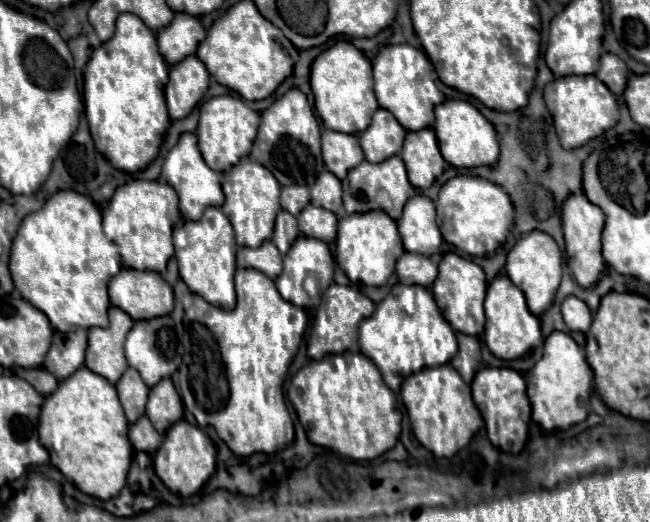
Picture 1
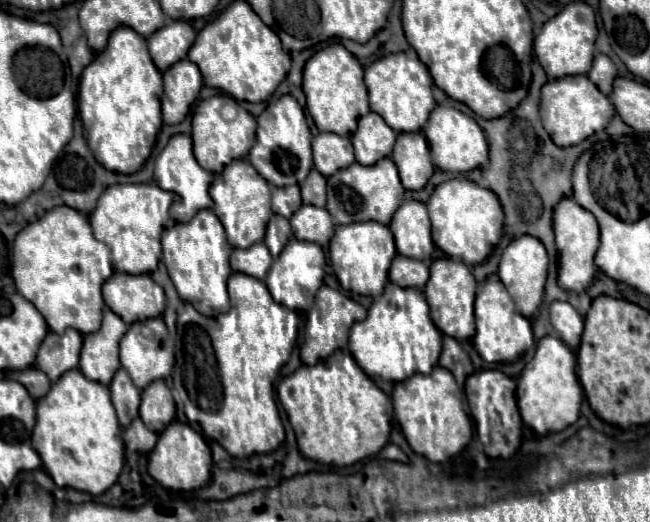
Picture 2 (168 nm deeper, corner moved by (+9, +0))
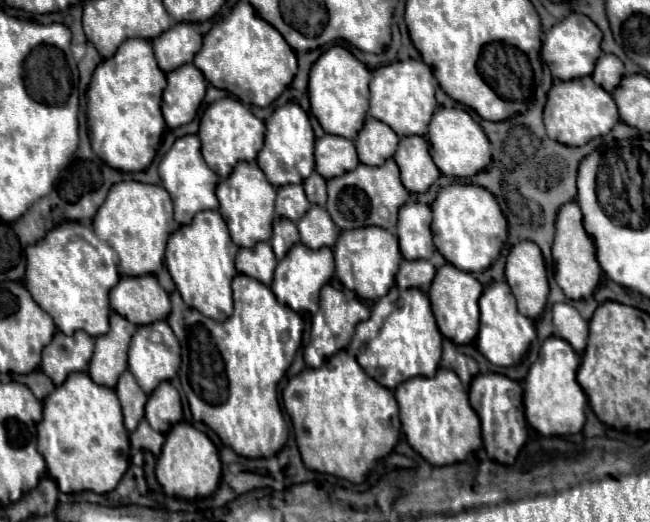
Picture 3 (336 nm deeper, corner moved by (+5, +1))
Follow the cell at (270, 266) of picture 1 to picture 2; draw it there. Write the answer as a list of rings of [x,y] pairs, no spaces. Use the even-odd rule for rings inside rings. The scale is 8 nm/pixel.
[[[262,242],[254,244],[246,250],[234,248],[232,256],[230,256],[230,266],[234,272],[242,272],[242,274],[254,276],[258,280],[266,280],[266,272],[270,270],[270,264],[272,264],[272,256]]]

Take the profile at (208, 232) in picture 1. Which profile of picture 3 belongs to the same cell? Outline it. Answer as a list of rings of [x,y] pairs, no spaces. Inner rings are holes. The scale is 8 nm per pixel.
[[[200,211],[190,225],[182,225],[170,235],[166,246],[166,267],[184,303],[202,315],[222,323],[233,313],[230,283],[236,275],[234,257],[238,247],[232,243],[226,221],[218,211]]]

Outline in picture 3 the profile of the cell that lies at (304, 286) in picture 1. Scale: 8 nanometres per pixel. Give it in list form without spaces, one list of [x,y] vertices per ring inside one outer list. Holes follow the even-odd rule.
[[[298,243],[278,263],[278,267],[274,271],[272,291],[274,291],[276,299],[282,305],[290,307],[292,311],[296,311],[296,313],[316,313],[318,311],[320,289],[330,281],[332,273],[334,273],[334,255],[332,255],[332,249],[322,247],[322,249],[314,251],[314,249],[308,249],[306,245]]]

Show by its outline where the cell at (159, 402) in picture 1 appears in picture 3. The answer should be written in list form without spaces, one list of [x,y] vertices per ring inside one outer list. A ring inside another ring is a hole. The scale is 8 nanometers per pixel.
[[[168,381],[160,383],[148,397],[146,421],[156,431],[166,433],[180,419],[182,419],[182,403],[178,391]]]

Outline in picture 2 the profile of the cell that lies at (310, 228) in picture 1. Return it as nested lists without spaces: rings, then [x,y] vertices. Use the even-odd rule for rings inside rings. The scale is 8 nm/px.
[[[302,206],[290,218],[290,226],[298,240],[308,240],[320,246],[328,246],[334,234],[334,220],[326,212],[326,208],[318,206]]]

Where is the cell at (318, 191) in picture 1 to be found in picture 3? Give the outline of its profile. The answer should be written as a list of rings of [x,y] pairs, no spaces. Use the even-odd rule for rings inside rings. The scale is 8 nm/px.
[[[316,171],[304,181],[304,189],[306,189],[306,197],[312,205],[326,205],[326,179],[322,175],[318,175]]]

